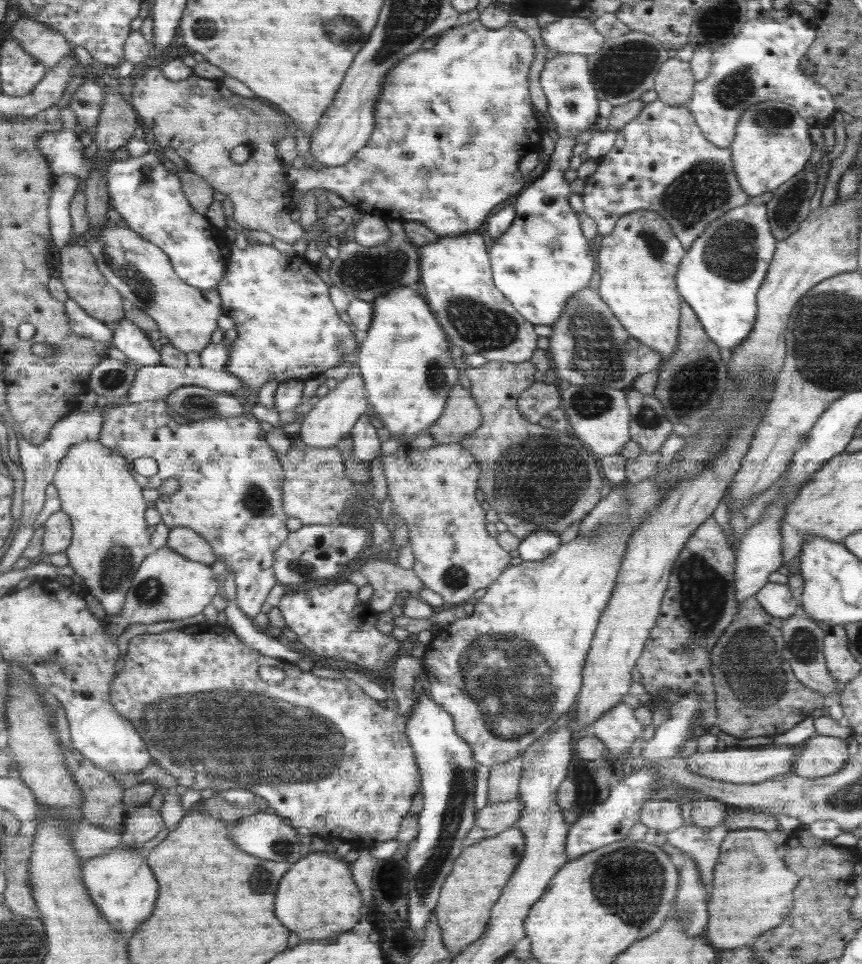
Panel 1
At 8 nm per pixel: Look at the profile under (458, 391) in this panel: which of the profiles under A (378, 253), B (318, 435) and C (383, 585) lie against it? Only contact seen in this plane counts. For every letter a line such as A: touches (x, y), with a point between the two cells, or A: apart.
A: apart
B: apart
C: apart

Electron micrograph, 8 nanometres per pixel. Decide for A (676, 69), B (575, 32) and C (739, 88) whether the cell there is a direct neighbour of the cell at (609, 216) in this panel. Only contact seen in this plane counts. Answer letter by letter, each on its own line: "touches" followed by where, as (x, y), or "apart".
A: touches (669, 104)
B: apart
C: touches (702, 131)

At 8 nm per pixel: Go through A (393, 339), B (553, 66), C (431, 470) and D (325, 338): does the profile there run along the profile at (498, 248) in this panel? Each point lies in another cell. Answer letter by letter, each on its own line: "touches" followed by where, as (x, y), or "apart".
A: apart
B: touches (567, 135)
C: apart
D: apart

